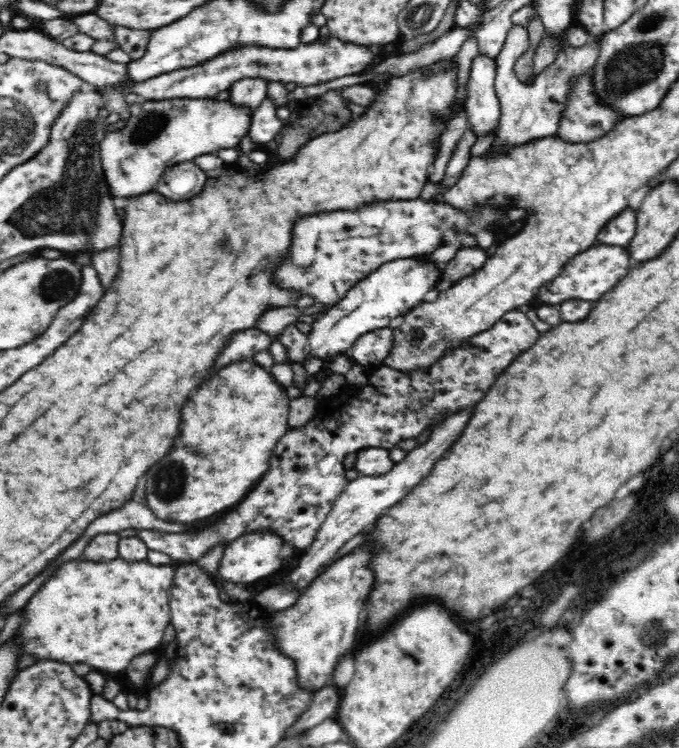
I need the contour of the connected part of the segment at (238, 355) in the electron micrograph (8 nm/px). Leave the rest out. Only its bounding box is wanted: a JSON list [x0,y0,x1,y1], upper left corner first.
[212,328,276,370]

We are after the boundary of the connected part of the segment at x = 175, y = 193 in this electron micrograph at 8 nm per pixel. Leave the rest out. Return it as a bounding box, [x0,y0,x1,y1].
[154,162,208,201]

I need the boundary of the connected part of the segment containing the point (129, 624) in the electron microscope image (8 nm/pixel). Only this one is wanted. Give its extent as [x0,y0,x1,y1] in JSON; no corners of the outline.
[12,556,174,672]

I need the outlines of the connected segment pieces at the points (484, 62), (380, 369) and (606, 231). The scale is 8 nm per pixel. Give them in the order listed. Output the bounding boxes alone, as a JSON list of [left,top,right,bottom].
[[465,55,501,136],[136,309,540,563],[598,207,636,247]]

